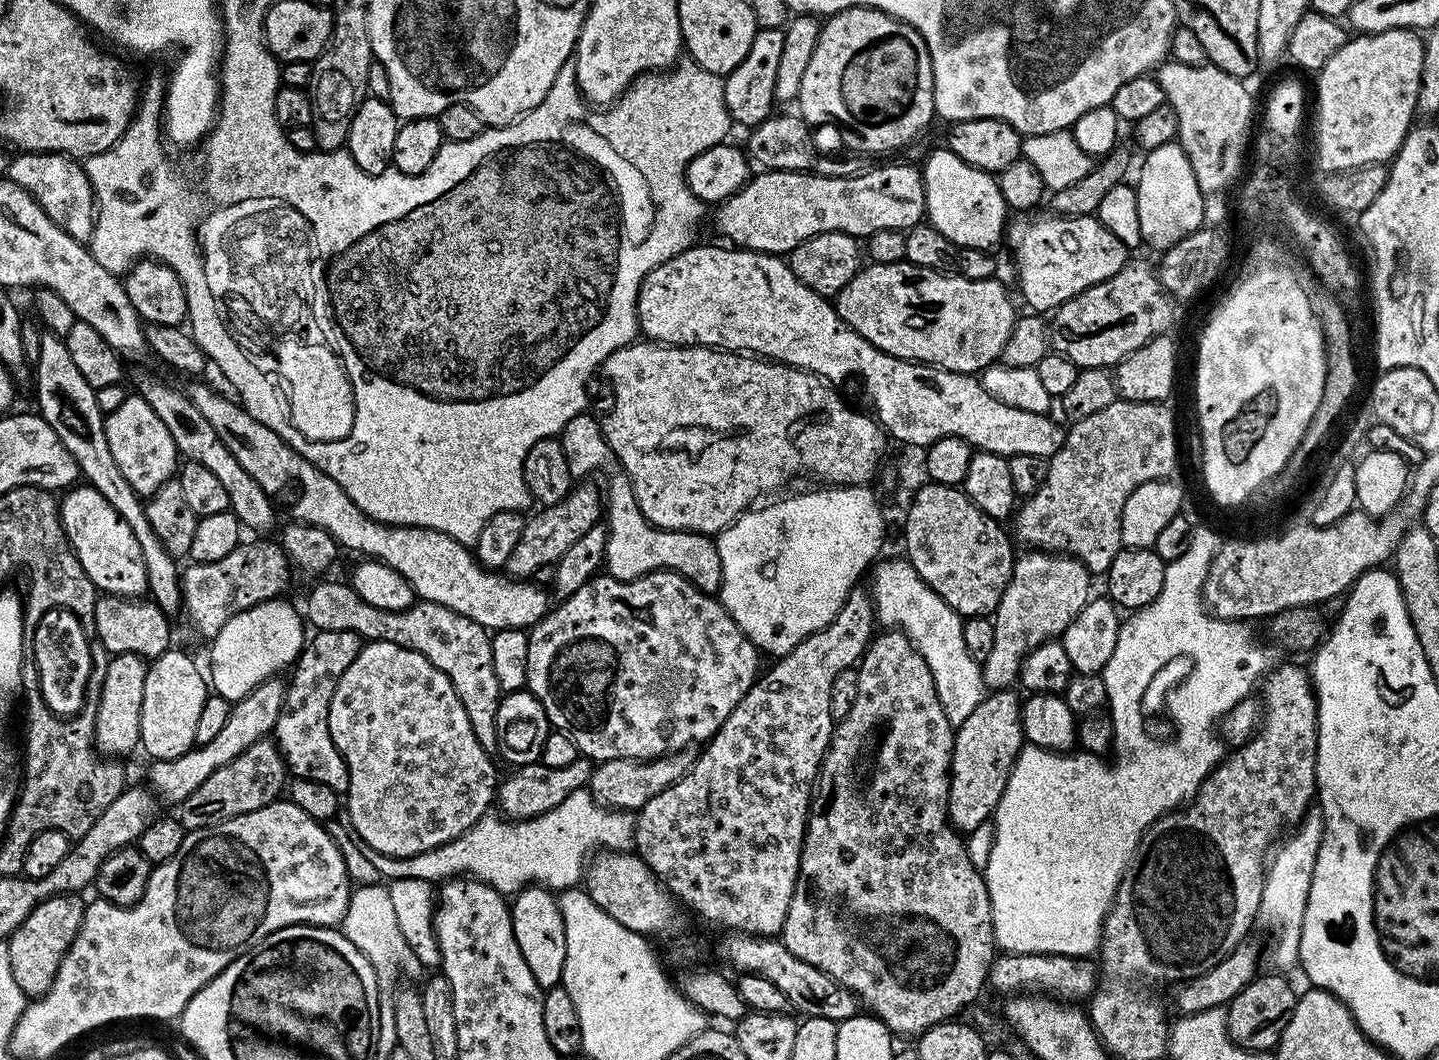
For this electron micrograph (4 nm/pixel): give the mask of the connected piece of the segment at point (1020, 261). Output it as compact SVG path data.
M1049 214L1041 220L1032 220L1029 224L1011 225L1010 231L1006 236L1006 244L1012 247L1012 252L1016 255L1016 272L1020 275L1020 292L1024 295L1024 300L1029 304L1031 311L1036 314L1048 314L1065 304L1070 298L1082 294L1090 286L1118 274L1122 266L1127 264L1130 259L1130 249L1106 226L1102 226L1095 215L1085 216L1063 216Z

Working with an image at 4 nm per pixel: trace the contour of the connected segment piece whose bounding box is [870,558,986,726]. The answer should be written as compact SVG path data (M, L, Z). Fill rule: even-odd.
M907 559L883 560L870 572L870 591L872 604L876 607L877 621L884 624L885 629L903 632L918 650L918 654L922 654L926 666L930 666L938 698L951 724L955 726L966 722L966 718L970 718L970 713L977 708L978 702L984 700L986 685L981 665L970 658L966 642L962 642L964 620L953 608L946 606L946 602L942 602L942 598L938 598L938 594L934 594L934 590L926 586L926 582L922 582L922 578L918 578L918 570L914 570Z

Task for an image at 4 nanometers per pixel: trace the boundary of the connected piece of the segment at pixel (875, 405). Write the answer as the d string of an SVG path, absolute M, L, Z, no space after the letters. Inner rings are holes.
M697 243L691 248L685 248L683 252L679 252L674 258L670 258L666 262L662 262L654 270L650 270L644 276L644 281L640 287L640 293L636 299L636 318L638 328L641 333L644 332L649 341L657 344L671 344L677 348L695 348L703 346L706 348L718 348L729 352L739 352L741 354L751 354L759 356L766 360L776 360L779 364L789 364L795 368L801 368L807 372L812 372L815 376L823 376L829 382L837 382L836 380L848 380L851 376L860 376L860 380L864 383L864 392L868 395L868 400L872 403L871 411L874 413L875 419L878 421L881 428L888 433L893 441L900 440L901 445L906 444L921 444L930 445L938 438L946 438L947 436L957 436L962 438L966 443L971 444L973 449L981 452L989 452L990 454L998 454L1005 458L1014 454L1038 454L1045 458L1051 458L1058 449L1064 444L1066 435L1065 425L1060 425L1058 421L1051 420L1051 415L1042 412L1031 412L1030 410L1018 410L1014 406L1006 406L1006 402L998 402L998 398L994 398L984 389L983 383L975 375L967 372L951 372L945 368L937 368L935 364L922 364L915 360L900 360L897 356L886 354L882 350L878 350L870 342L866 342L866 338L862 338L862 334L858 334L854 329L847 324L844 319L836 313L835 307L825 297L820 296L814 290L810 290L810 286L806 286L794 274L794 270L790 270L787 259L781 258L779 255L771 252L750 252L747 248L738 248L735 246L724 246L728 248L715 248L712 244Z

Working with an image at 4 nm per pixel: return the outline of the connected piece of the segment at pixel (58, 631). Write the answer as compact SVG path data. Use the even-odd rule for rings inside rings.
M64 606L49 608L40 614L35 624L34 634L30 636L30 650L34 652L39 695L57 716L70 718L85 705L86 686L92 668L90 638L85 634L81 617Z

